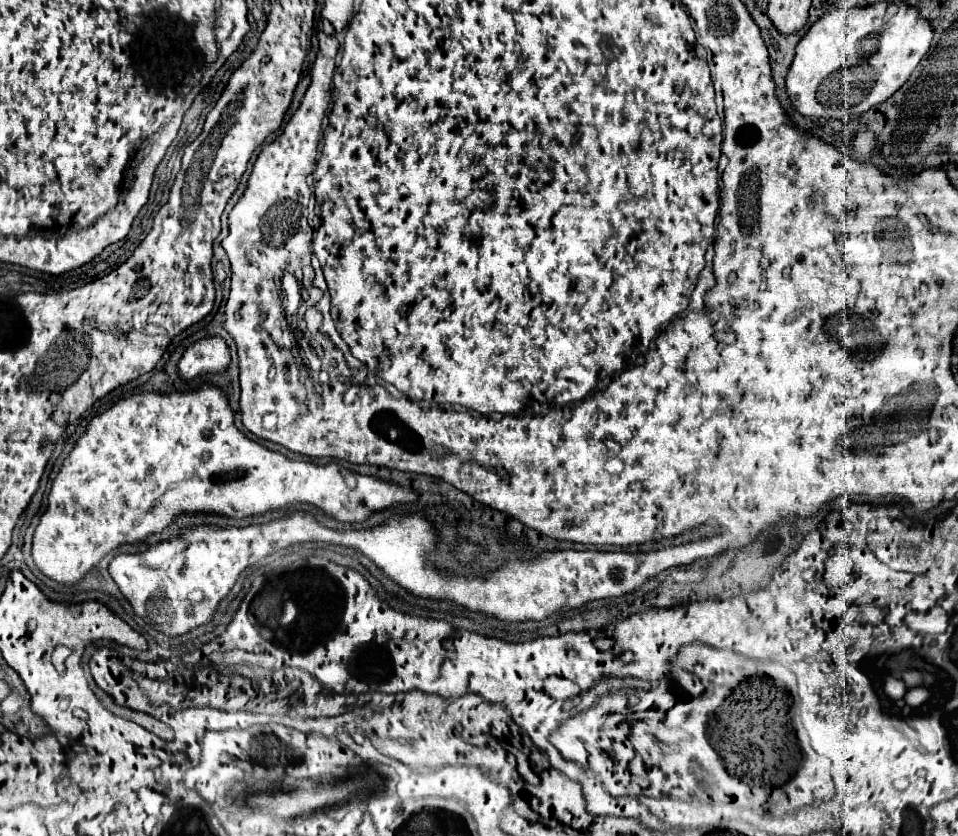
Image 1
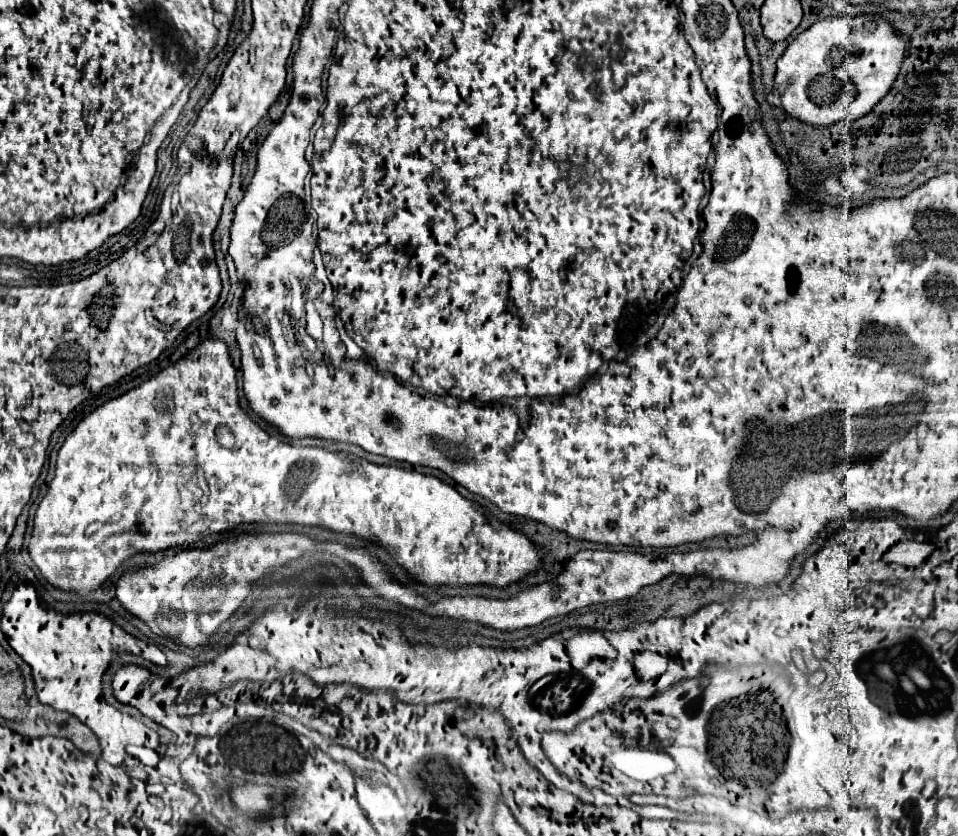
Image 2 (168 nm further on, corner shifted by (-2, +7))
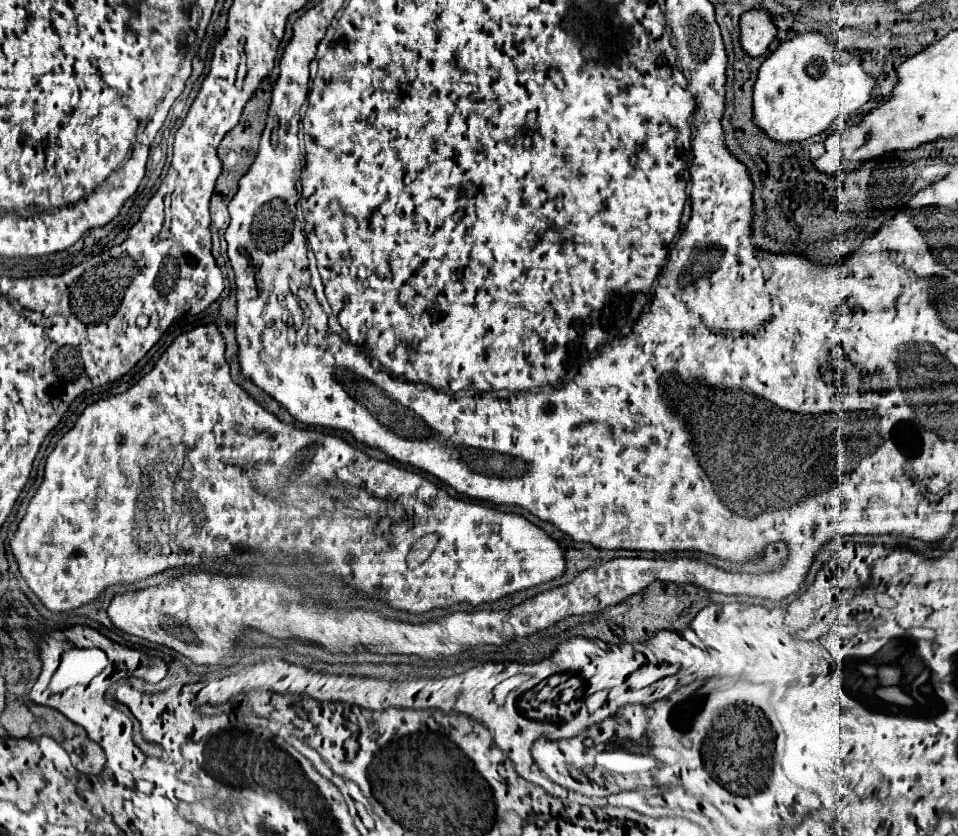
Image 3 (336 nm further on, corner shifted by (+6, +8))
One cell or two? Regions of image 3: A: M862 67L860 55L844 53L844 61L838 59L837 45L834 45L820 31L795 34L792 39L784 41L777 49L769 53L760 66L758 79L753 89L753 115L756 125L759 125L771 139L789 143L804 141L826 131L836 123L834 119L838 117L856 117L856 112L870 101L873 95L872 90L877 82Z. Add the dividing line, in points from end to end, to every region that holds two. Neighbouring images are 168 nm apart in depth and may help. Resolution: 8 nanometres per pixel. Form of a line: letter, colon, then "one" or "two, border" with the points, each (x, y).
A: one

